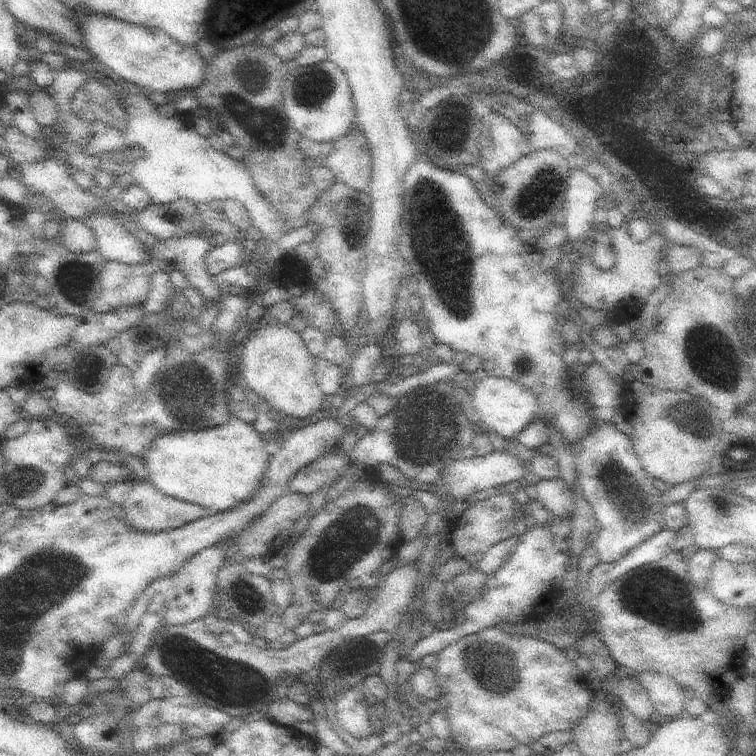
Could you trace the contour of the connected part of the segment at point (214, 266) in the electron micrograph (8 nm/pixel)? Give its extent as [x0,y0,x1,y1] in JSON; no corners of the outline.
[203,242,247,278]

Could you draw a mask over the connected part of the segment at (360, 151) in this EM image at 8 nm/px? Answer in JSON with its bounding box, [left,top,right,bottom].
[323,128,371,192]

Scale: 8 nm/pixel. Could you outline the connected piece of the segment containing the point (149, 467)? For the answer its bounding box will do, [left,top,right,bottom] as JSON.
[141,416,271,514]

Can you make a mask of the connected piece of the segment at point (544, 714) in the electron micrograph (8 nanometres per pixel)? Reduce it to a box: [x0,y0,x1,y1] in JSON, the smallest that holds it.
[433,626,595,754]

